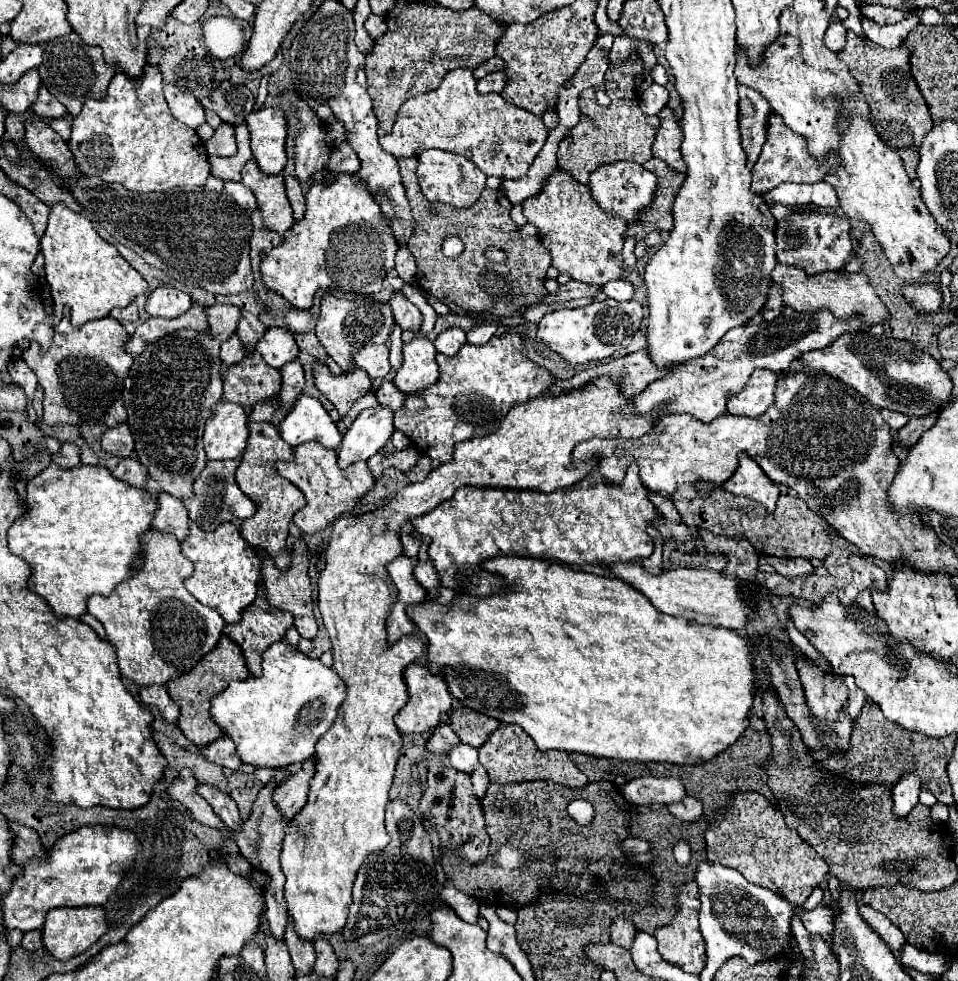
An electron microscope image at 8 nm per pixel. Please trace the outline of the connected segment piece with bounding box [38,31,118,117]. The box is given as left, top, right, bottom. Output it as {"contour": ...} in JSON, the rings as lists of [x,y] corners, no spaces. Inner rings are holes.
{"contour":[[[76,31],[58,37],[56,41],[46,43],[44,49],[44,61],[38,67],[40,77],[42,77],[42,85],[60,101],[66,105],[70,115],[78,115],[82,111],[84,101],[88,99],[100,99],[104,97],[110,79],[114,77],[114,73],[118,71],[116,65],[106,63],[102,57],[102,49],[94,47],[94,45],[86,45],[80,35]]]}

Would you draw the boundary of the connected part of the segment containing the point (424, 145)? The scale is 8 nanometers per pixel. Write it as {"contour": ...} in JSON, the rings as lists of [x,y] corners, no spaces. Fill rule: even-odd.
{"contour":[[[454,69],[452,73],[448,73],[444,77],[444,81],[440,83],[438,89],[408,99],[400,107],[400,113],[396,117],[392,131],[388,135],[380,137],[378,143],[386,153],[390,153],[398,159],[400,157],[418,157],[422,151],[436,147],[436,149],[460,153],[460,155],[472,159],[478,165],[478,169],[482,173],[486,173],[488,177],[492,175],[498,179],[520,179],[520,175],[528,173],[528,167],[530,167],[532,159],[538,155],[546,137],[548,137],[548,131],[542,123],[542,117],[536,117],[516,105],[510,105],[498,93],[480,95],[476,91],[476,79],[472,77],[472,69]]]}

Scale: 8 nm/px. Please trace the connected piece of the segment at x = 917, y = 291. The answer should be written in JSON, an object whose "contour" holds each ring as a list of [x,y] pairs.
{"contour":[[[926,283],[926,285],[904,285],[900,291],[906,299],[912,301],[912,305],[918,313],[932,313],[932,311],[938,311],[942,305],[942,293],[930,283]]]}

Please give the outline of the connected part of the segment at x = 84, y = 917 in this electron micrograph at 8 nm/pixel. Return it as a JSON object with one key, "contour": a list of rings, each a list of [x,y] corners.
{"contour":[[[60,907],[46,913],[46,921],[42,927],[42,943],[56,959],[68,961],[70,957],[84,953],[106,931],[108,931],[108,921],[102,907]]]}

